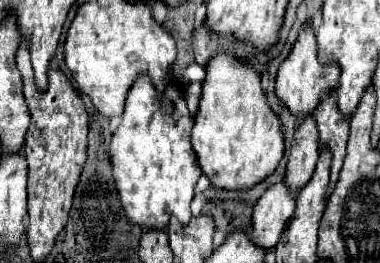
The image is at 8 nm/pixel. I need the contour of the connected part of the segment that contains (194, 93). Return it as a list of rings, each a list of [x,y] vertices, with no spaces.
[[[191,83],[187,89],[185,89],[185,101],[187,101],[187,107],[189,107],[189,113],[195,117],[197,109],[199,109],[199,99],[201,99],[201,83]]]

